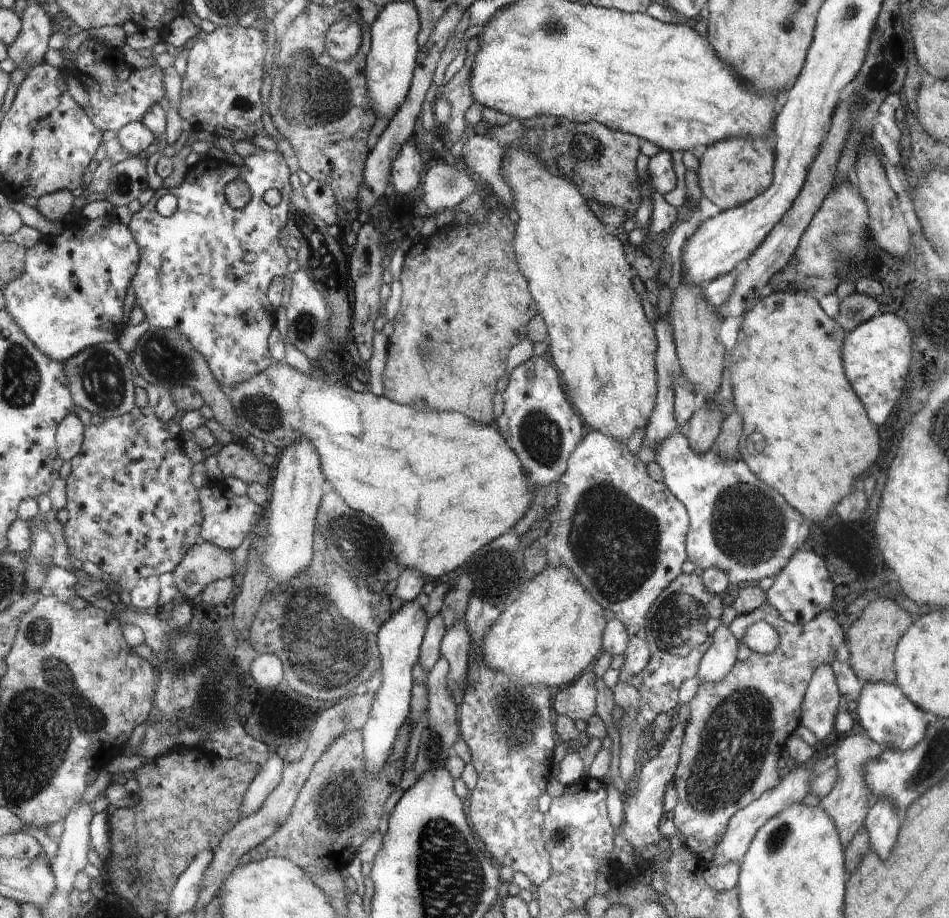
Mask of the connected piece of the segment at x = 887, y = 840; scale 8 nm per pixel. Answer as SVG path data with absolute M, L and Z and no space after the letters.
M878 801L867 810L867 818L863 824L869 834L872 850L880 854L880 858L890 858L892 848L896 844L898 834L898 818L895 807L888 801Z

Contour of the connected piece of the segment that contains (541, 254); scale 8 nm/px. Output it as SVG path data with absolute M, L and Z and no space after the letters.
M519 145L504 147L504 150L505 158L501 164L502 171L504 171L502 176L513 192L514 208L511 208L511 210L514 214L520 216L520 232L516 232L514 238L515 254L518 257L519 269L528 278L531 294L536 302L540 302L539 312L548 325L547 355L552 357L552 362L556 363L556 370L563 374L565 388L568 389L569 397L572 398L572 404L583 415L584 422L587 422L590 428L594 428L594 431L611 436L614 440L626 444L628 438L636 430L646 428L648 418L651 418L654 414L652 408L655 408L654 400L657 400L658 394L658 374L657 368L654 368L654 354L658 354L658 342L657 338L654 338L654 328L650 326L650 322L644 316L640 296L632 288L632 278L637 275L637 272L634 272L632 266L626 262L624 250L622 250L622 244L618 242L618 237L608 238L606 236L600 218L592 212L574 183L564 178L562 174L556 175L554 171L548 170L536 155L522 150Z

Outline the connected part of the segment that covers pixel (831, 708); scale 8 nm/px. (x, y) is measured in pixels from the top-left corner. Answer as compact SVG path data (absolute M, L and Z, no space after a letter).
M824 663L814 671L801 704L801 724L817 740L824 740L834 730L835 714L840 706L841 695L832 667Z

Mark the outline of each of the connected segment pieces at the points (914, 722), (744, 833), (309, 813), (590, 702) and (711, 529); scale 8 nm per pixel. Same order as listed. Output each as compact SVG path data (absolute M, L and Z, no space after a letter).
M866 683L862 688L854 718L858 720L862 728L868 732L870 738L880 743L884 750L909 751L910 749L914 749L915 746L923 740L929 728L929 722L926 720L926 717L924 717L923 711L920 710L896 684Z
M799 766L799 768L794 771L786 771L784 780L779 782L778 786L775 786L774 789L767 790L758 801L751 802L750 805L744 809L740 809L739 812L731 818L731 824L728 825L726 836L723 837L720 844L715 846L715 855L710 862L712 868L728 863L738 865L747 854L747 850L750 848L755 834L758 833L771 818L778 817L779 814L790 805L802 803L804 797L810 792L813 766L810 771L806 771L801 767L802 766Z
M361 730L344 732L332 742L312 768L306 784L300 789L290 816L270 838L246 854L246 862L259 861L266 857L284 857L294 861L312 877L325 871L348 870L348 866L356 862L357 854L360 854L360 850L364 850L364 842L358 844L360 838L364 838L364 834L368 834L368 838L372 838L372 834L380 834L380 826L384 826L384 814L388 814L391 807L391 805L388 806L388 792L396 794L400 790L400 782L404 774L408 772L408 750L412 750L412 742L410 742L406 748L404 766L396 766L396 746L392 746L382 770L378 770L376 774L370 774L364 772L363 743Z
M587 670L578 681L560 689L555 698L557 714L568 716L583 726L596 708L596 680L594 672Z
M679 432L672 433L670 438L663 440L661 445L656 449L655 461L660 465L663 474L663 480L669 491L683 502L683 505L687 507L690 518L690 528L688 529L688 536L686 540L686 549L688 551L688 560L693 562L699 571L710 569L711 566L721 568L729 578L729 584L740 584L740 582L756 582L756 580L762 580L766 577L776 577L787 566L788 561L792 556L796 554L796 550L806 542L808 538L808 526L804 524L803 514L800 514L799 510L796 510L793 506L790 506L789 502L784 500L777 490L774 490L770 485L765 483L763 479L760 479L751 470L751 467L744 462L744 459L738 457L730 457L729 459L723 459L714 448L703 453L697 453L692 449L689 443L689 438Z

